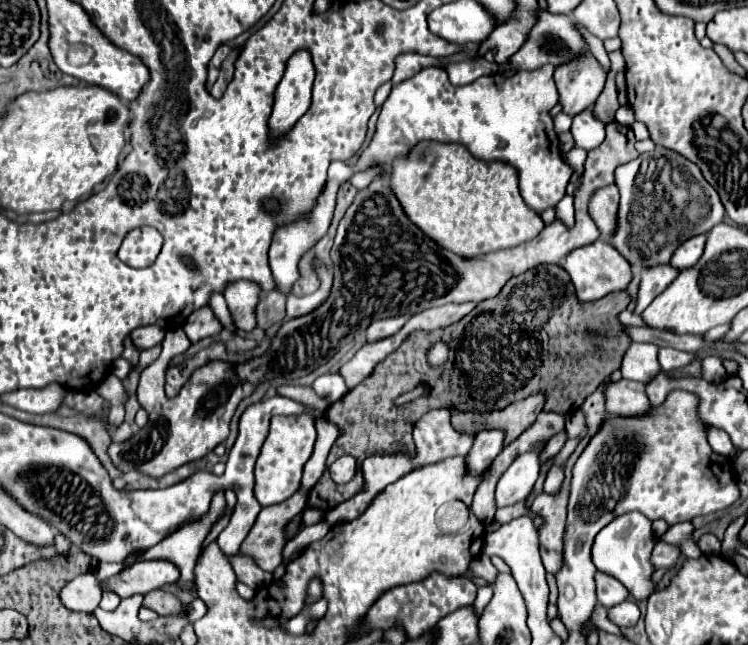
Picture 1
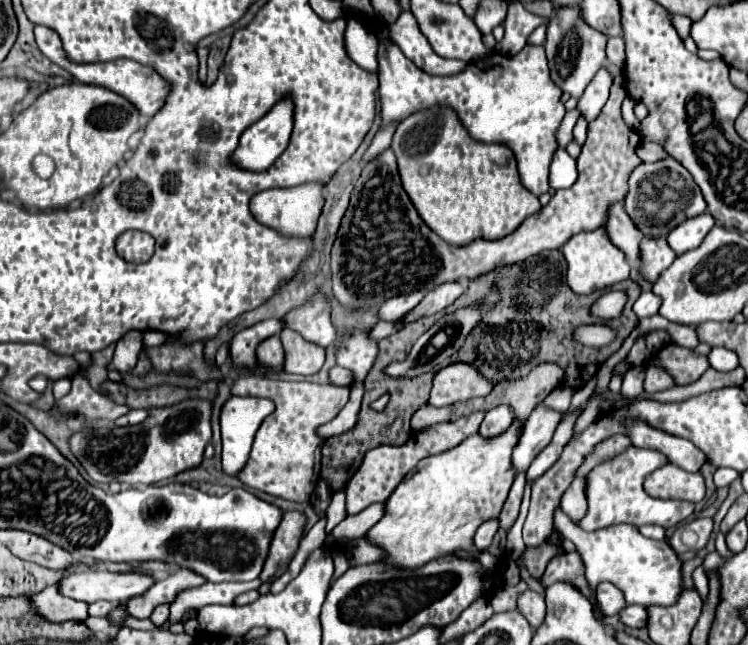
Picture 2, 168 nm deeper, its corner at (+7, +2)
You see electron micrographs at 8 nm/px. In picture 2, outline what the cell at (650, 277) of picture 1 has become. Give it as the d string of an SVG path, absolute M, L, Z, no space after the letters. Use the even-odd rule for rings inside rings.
M642 238L640 248L642 248L640 274L650 282L654 282L658 278L658 274L662 270L666 270L676 258L676 254L670 250L666 238Z

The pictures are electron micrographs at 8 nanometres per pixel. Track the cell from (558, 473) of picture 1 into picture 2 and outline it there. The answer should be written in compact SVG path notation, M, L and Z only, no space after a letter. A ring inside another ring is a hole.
M556 510L554 524L560 534L570 540L580 552L586 564L586 580L590 582L592 590L595 591L600 582L612 582L624 592L628 604L672 606L674 602L678 602L678 594L682 594L684 590L682 562L664 540L648 540L632 524L618 524L596 532L584 532L582 528L574 526L562 510Z

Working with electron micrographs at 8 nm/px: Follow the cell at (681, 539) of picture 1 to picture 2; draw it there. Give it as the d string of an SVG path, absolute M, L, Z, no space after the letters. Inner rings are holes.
M702 565L697 567L692 574L696 590L700 594L703 602L706 601L709 592L709 581L706 572Z

